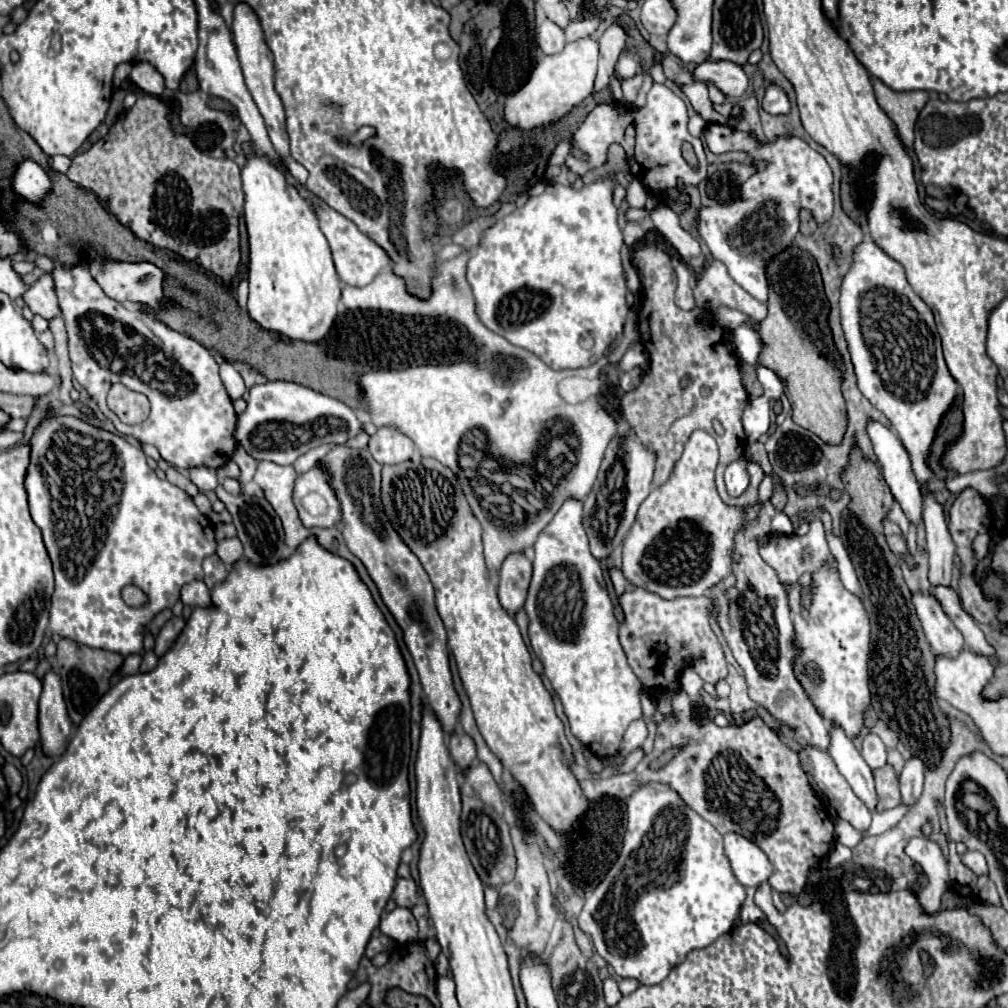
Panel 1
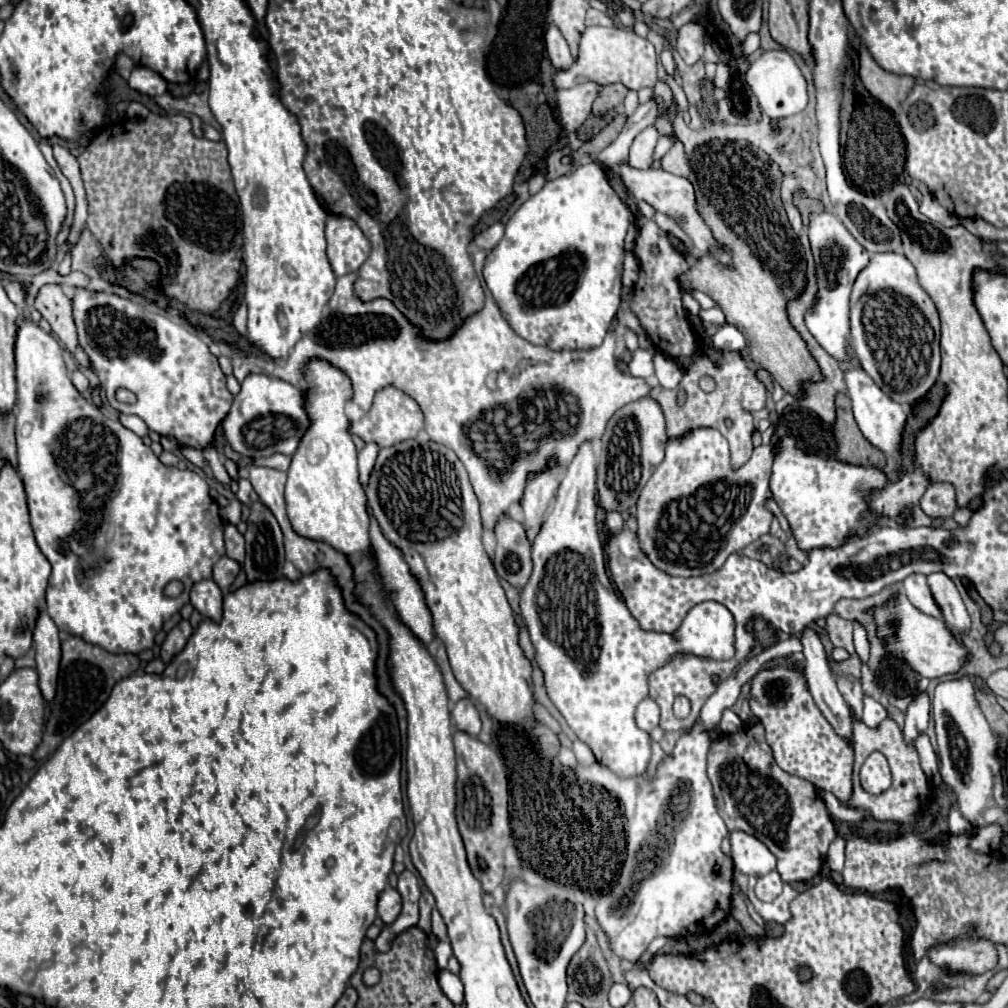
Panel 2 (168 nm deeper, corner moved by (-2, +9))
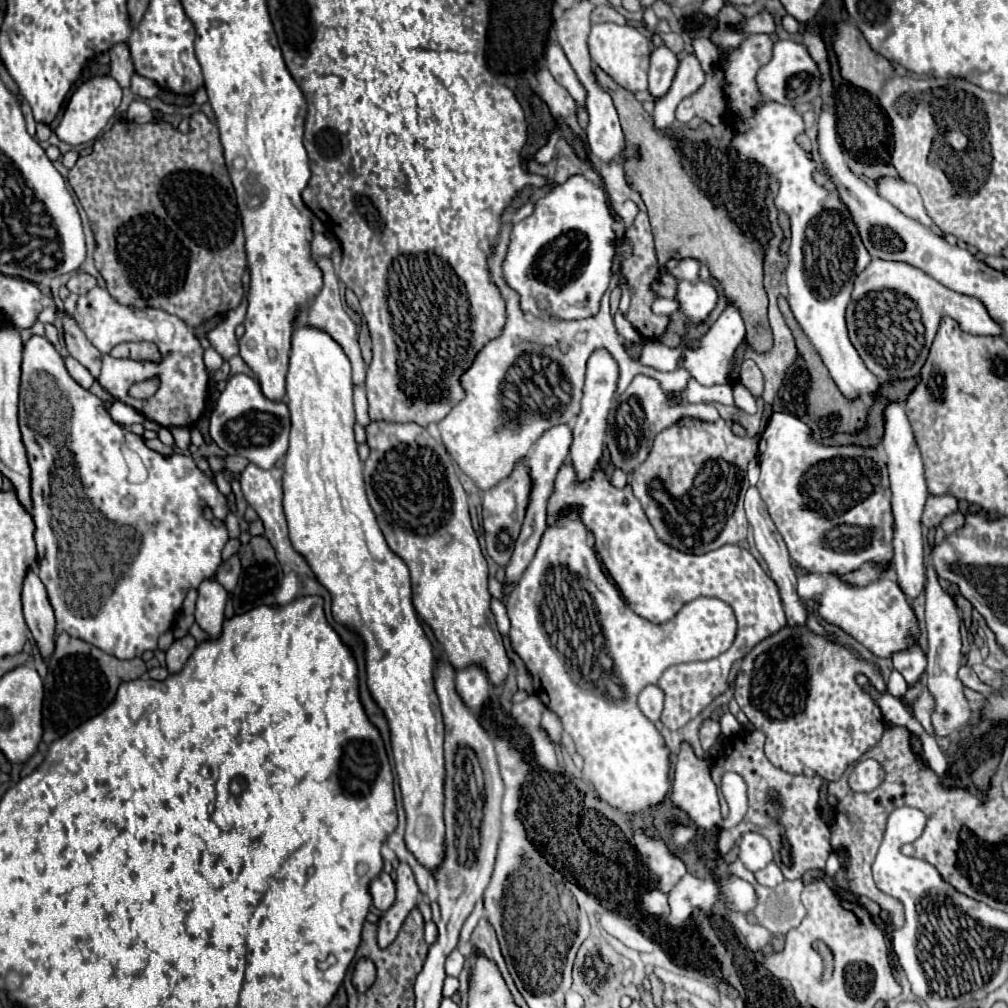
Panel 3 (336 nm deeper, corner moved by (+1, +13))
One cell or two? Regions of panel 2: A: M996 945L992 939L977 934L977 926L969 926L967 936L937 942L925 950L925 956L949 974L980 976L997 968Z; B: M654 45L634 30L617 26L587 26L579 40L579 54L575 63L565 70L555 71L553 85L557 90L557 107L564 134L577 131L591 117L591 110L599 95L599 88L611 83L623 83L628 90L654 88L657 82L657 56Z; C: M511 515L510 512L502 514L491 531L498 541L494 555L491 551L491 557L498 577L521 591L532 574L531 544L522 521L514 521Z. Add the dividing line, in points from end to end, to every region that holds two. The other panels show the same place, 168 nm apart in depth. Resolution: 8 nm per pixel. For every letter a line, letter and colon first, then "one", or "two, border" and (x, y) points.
A: one
B: two, border (599, 87), (595, 82), (587, 81), (557, 90)
C: one

